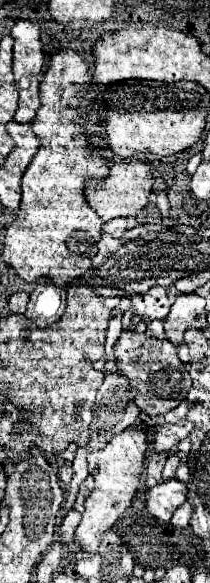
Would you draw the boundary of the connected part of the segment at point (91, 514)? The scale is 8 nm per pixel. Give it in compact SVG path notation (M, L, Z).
M127 427L123 433L115 435L105 449L89 453L89 473L95 479L95 489L91 495L85 499L85 511L83 519L75 529L75 543L79 545L81 551L87 553L97 553L103 533L111 529L111 525L123 515L123 509L131 505L131 499L139 487L139 477L143 471L143 461L145 461L145 451L147 451L147 433L143 427Z

